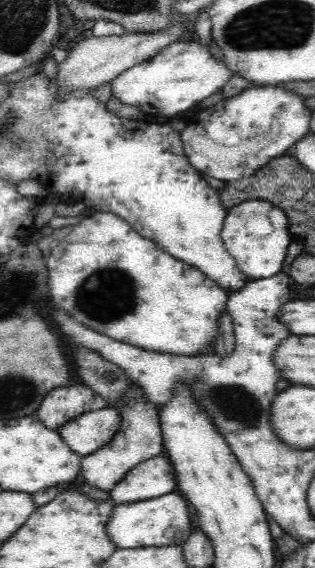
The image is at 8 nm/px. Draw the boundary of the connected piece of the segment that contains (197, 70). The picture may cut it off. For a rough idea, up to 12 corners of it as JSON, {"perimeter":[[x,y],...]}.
{"perimeter":[[172,42],[110,82],[146,116],[180,118],[236,72]]}

